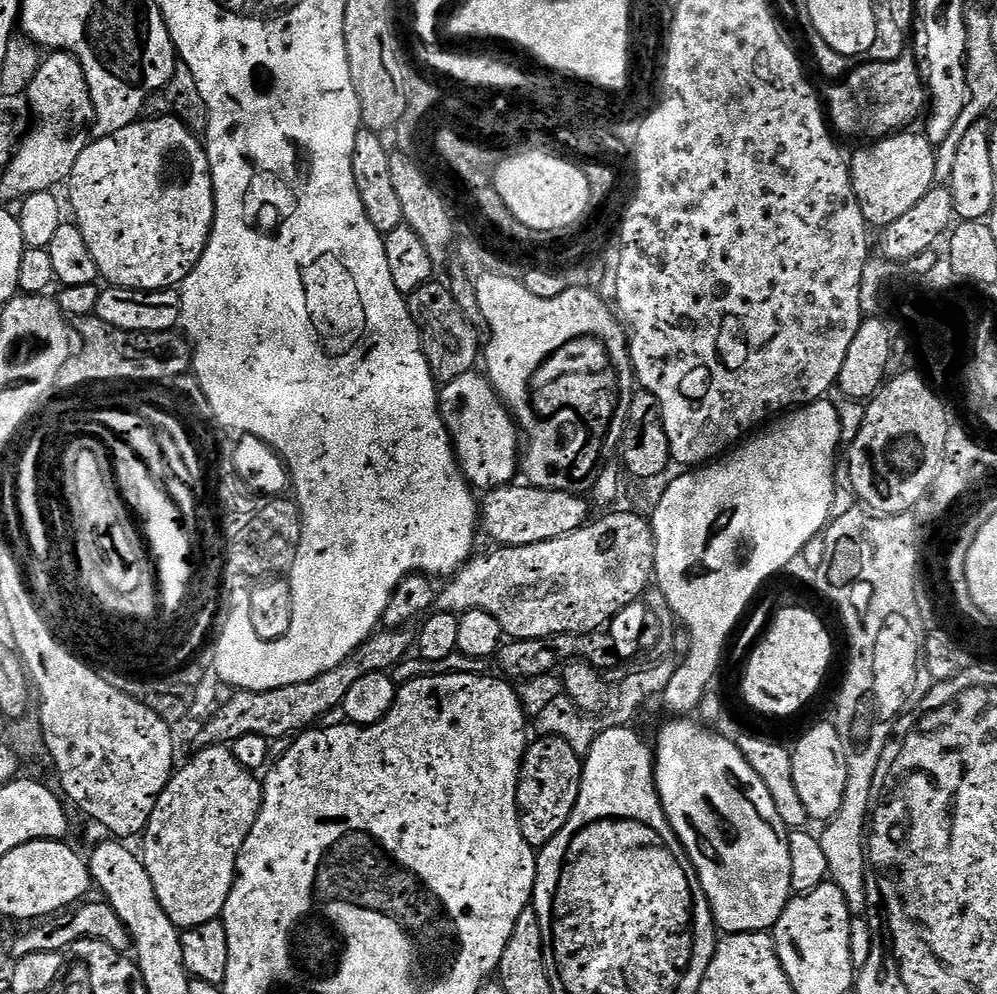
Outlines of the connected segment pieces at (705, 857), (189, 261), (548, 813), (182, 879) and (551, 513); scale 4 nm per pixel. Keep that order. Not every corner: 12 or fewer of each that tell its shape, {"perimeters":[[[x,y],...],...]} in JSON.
{"perimeters":[[[692,718],[654,783],[721,933],[768,932],[794,892],[766,782]],[[172,114],[93,139],[66,181],[100,276],[183,285],[216,217]],[[540,736],[516,801],[533,848],[559,837],[576,808],[582,757]],[[231,747],[173,771],[142,833],[177,930],[217,919],[264,801]],[[493,488],[482,532],[505,548],[562,538],[589,523],[583,495]]]}

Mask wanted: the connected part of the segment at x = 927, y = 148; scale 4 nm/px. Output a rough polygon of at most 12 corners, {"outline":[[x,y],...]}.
{"outline":[[908,130],[850,156],[864,219],[902,218],[937,183],[937,149]]}

